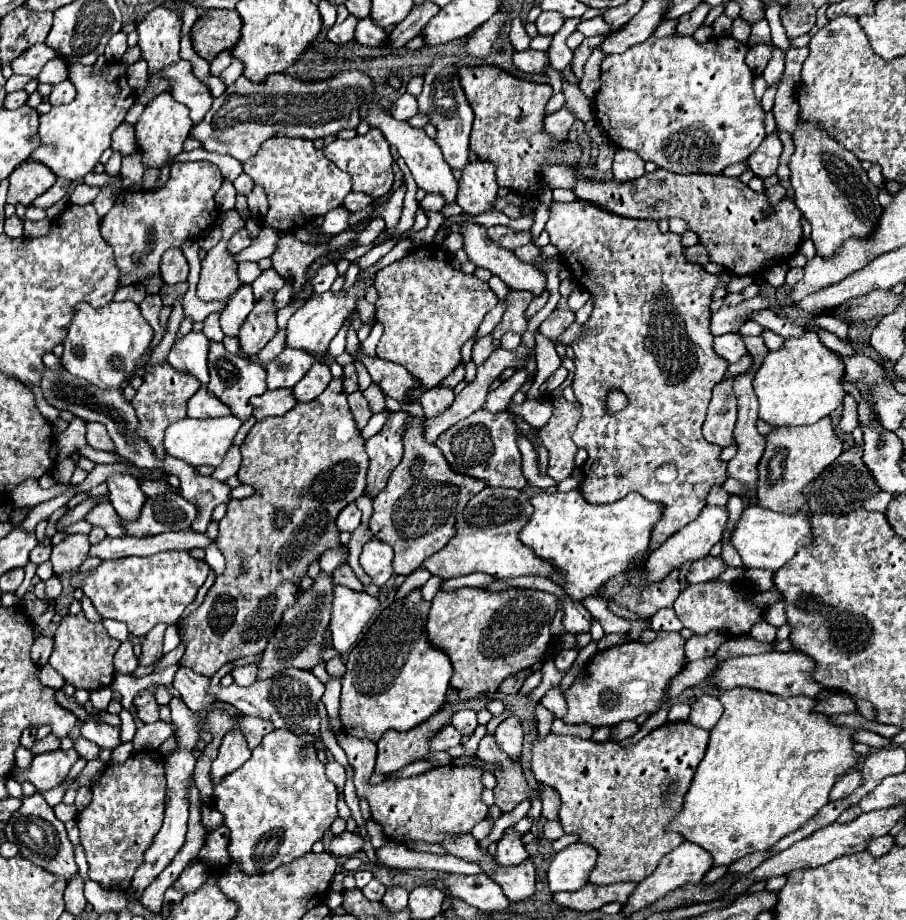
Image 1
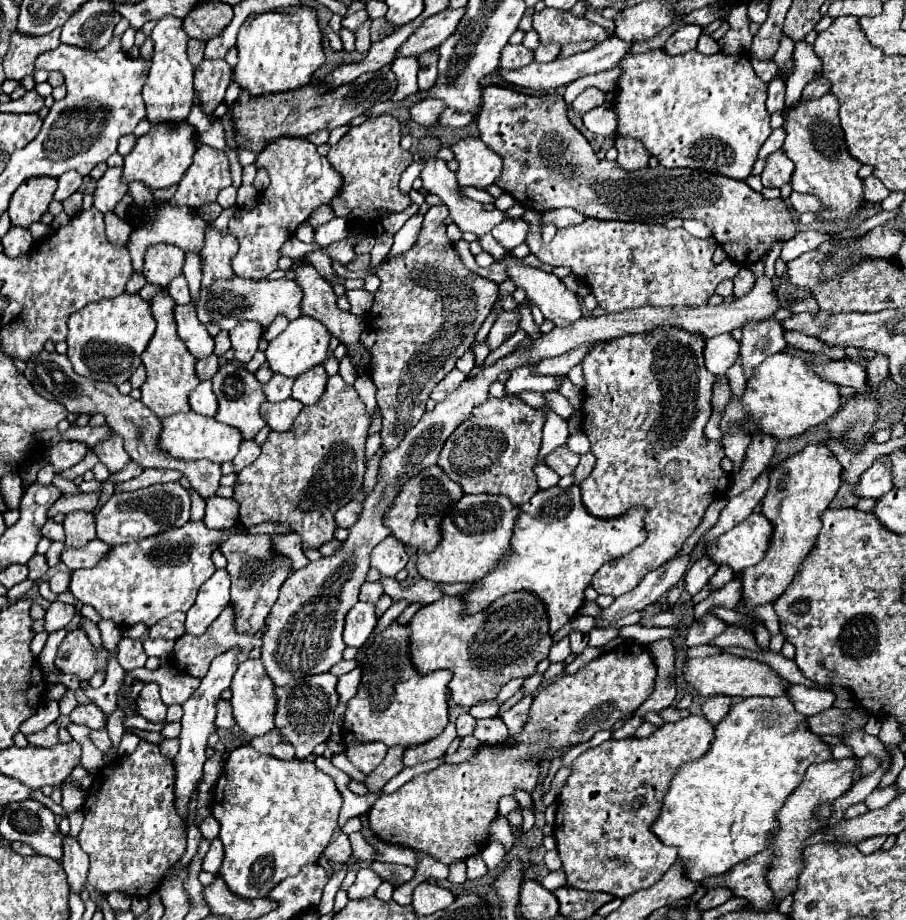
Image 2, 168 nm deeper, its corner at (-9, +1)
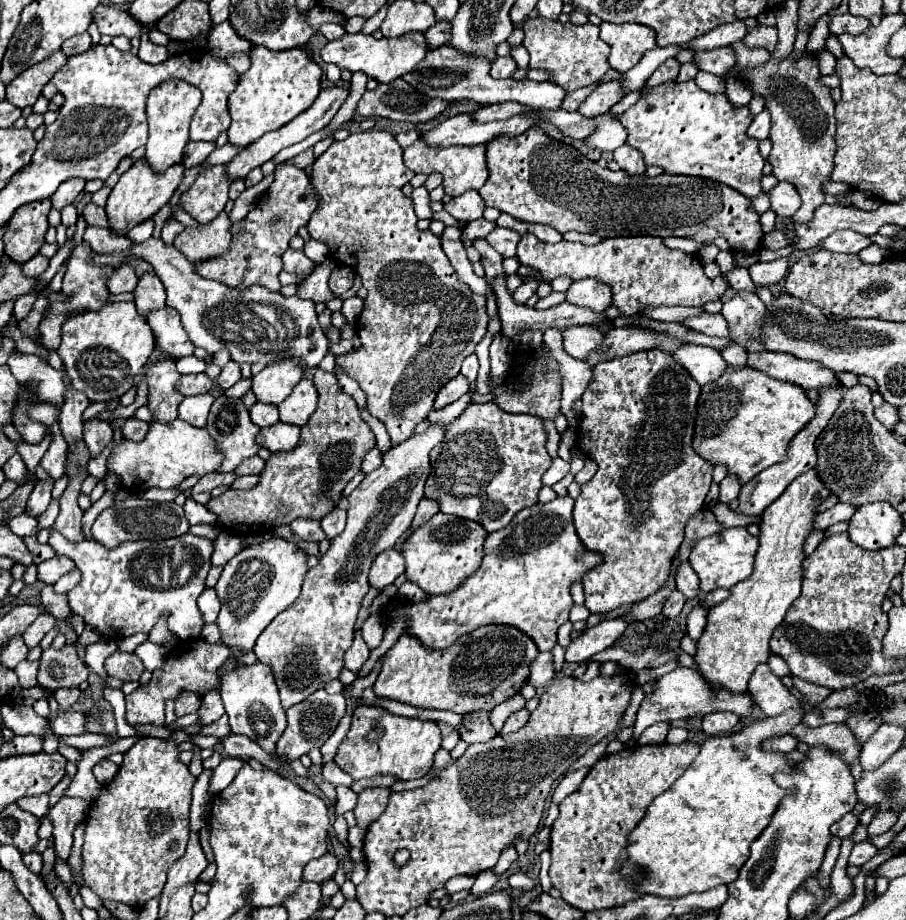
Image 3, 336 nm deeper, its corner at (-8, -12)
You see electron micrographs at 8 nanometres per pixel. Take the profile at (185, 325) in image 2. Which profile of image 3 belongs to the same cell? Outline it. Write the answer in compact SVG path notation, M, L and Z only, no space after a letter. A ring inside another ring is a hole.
M166 306L164 310L156 310L156 314L150 314L146 322L150 324L156 342L160 348L164 348L164 352L174 354L176 358L186 358L194 354L194 346L192 342L188 342L178 310Z

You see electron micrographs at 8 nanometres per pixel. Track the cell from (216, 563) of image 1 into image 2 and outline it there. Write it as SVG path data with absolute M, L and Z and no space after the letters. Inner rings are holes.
M217 569L209 581L205 581L197 593L195 605L187 611L187 633L203 635L207 627L219 617L219 613L229 605L229 573L225 569Z

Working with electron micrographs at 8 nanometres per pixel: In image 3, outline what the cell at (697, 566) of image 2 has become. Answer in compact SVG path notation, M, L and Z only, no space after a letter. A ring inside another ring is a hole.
M682 562L678 572L676 572L676 588L686 596L686 600L696 598L698 592L700 592L696 572L692 570L692 566L688 562Z

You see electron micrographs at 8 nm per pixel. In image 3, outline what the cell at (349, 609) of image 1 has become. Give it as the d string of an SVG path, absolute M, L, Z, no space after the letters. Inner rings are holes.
M356 632L354 634L354 640L352 640L352 646L348 648L348 652L344 654L344 664L348 670L352 672L358 672L362 668L362 664L368 660L370 656L370 648L366 646L366 642L362 640L362 634Z

